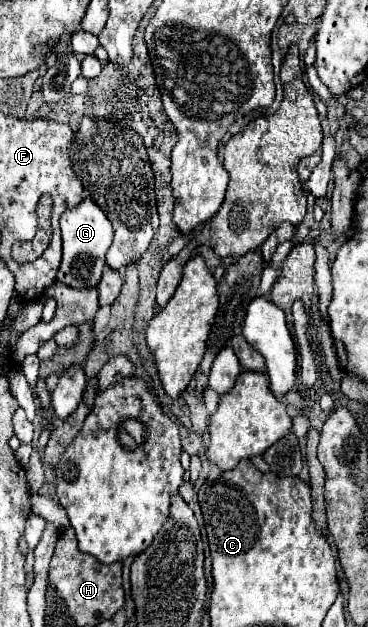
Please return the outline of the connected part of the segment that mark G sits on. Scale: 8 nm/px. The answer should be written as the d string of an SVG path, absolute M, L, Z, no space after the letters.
M87 196L75 208L69 208L61 220L61 236L63 236L63 258L57 272L57 282L75 288L87 290L97 288L101 282L101 274L105 268L105 254L113 242L113 228L101 208Z

